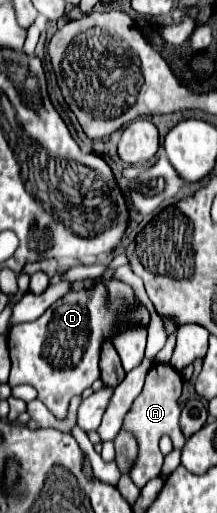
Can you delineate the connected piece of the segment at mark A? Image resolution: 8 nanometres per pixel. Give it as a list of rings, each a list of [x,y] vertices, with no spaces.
[[[154,364],[146,376],[146,384],[144,384],[144,390],[142,394],[134,400],[132,408],[128,410],[126,418],[124,418],[124,430],[126,432],[132,432],[132,436],[136,438],[138,442],[138,456],[136,456],[136,462],[132,464],[132,470],[130,470],[130,478],[136,486],[144,486],[150,478],[158,476],[160,474],[160,468],[162,468],[162,452],[158,450],[158,440],[168,434],[174,442],[176,448],[182,448],[186,438],[178,426],[178,414],[180,414],[180,406],[178,406],[178,398],[182,394],[182,378],[180,374],[170,366],[170,364]]]

